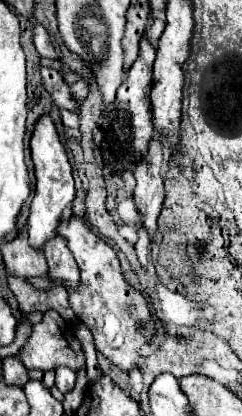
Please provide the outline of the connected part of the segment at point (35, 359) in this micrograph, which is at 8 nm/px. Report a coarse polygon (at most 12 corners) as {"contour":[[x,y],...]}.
{"contour":[[47,310],[19,358],[27,370],[85,364],[71,324]]}

